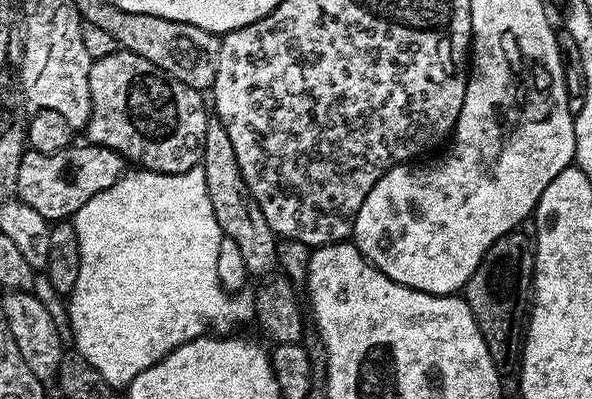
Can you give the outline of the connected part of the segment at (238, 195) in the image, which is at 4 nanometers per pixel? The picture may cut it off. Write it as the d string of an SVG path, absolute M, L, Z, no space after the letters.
M215 119L209 120L206 127L202 168L206 175L206 191L210 195L210 207L214 207L214 219L218 219L221 234L238 243L242 263L246 263L248 274L253 278L264 276L267 278L275 274L278 269L276 232L272 230L270 223L266 223L262 207L258 207L250 187L246 187L246 179L238 167L238 155L234 155L234 146L230 144L230 135L226 135L226 127L222 127L222 123Z

